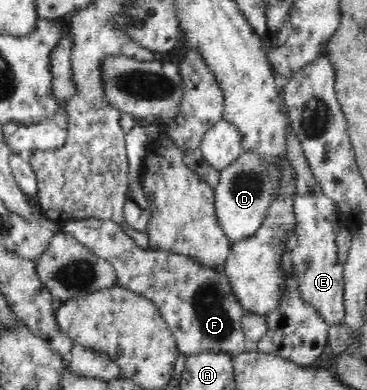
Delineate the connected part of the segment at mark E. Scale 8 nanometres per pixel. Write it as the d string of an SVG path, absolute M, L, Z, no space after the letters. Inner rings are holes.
M317 189L317 197L297 195L294 202L294 214L299 245L293 251L293 262L297 264L297 270L299 270L297 276L302 283L301 294L305 300L313 302L323 312L329 324L343 324L347 313L344 266L338 260L335 230L339 221L343 222L344 219L320 189Z

